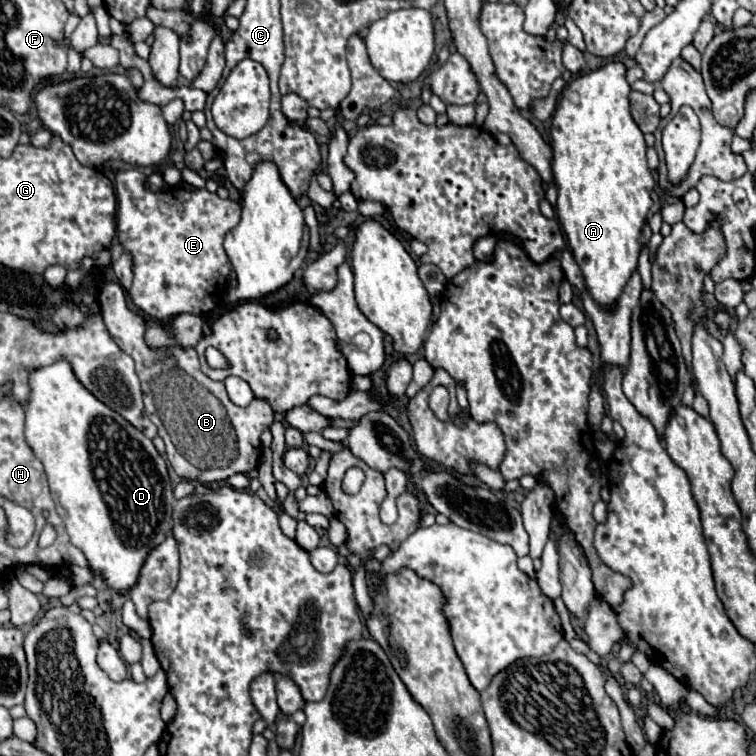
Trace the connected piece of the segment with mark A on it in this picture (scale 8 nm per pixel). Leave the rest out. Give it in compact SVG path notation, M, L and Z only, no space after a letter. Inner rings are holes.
M613 61L591 73L579 75L561 91L561 99L557 101L551 123L553 177L559 191L555 211L573 249L573 257L585 275L585 285L591 297L603 307L615 303L627 279L637 269L637 259L641 251L639 235L645 223L645 215L653 203L649 193L655 187L655 179L647 167L647 147L643 133L629 111L631 87L625 75L627 67L621 61Z

